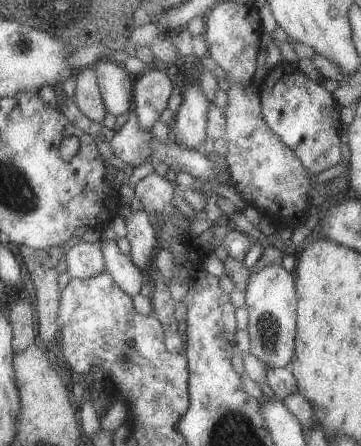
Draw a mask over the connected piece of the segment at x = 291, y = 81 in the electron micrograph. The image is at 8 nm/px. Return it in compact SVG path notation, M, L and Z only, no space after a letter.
M281 61L267 72L262 85L258 87L264 120L282 139L282 142L294 151L294 154L301 160L304 168L307 168L312 175L320 174L320 172L324 172L324 170L338 164L342 160L340 148L343 144L340 141L340 127L344 125L341 106L332 97L332 88L329 85L322 85L316 81L305 75L292 63Z

